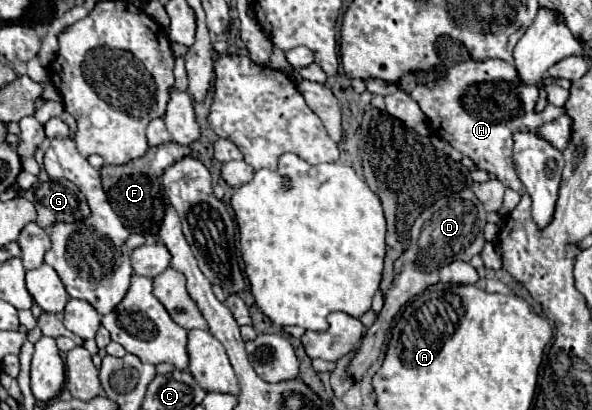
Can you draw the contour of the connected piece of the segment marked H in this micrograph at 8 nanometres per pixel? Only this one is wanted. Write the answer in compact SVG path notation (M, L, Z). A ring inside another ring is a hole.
M465 61L447 71L447 77L433 87L417 85L411 97L419 103L421 111L429 119L429 127L435 135L449 141L459 153L469 157L479 169L497 177L505 187L521 191L523 183L513 167L513 133L517 129L537 129L547 121L565 115L563 107L547 105L545 113L533 113L537 103L537 87L523 85L515 67L499 61Z

